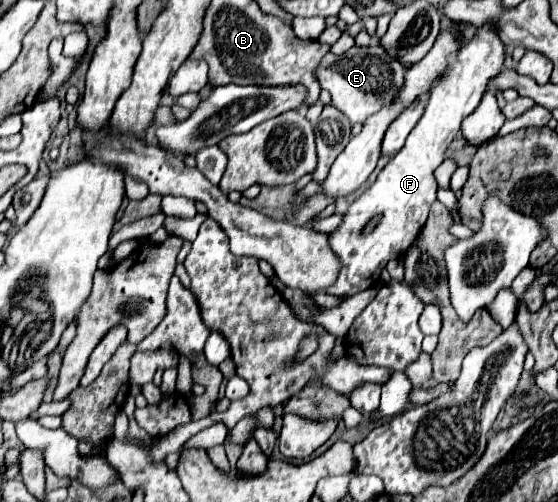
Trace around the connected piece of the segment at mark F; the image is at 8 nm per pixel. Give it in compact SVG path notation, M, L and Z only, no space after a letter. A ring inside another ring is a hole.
M496 22L478 26L474 38L462 46L452 66L432 88L426 114L410 132L404 148L390 158L374 184L370 184L362 196L350 204L340 226L330 232L330 248L340 258L342 268L336 282L326 288L326 294L340 298L354 296L356 292L362 292L380 280L380 272L386 268L390 258L394 260L404 256L408 246L422 230L430 204L436 200L438 184L434 180L434 170L444 162L448 144L460 132L462 120L478 108L488 82L502 72L506 54L508 50L498 36ZM374 216L380 216L380 220L368 234L364 234L366 224Z

